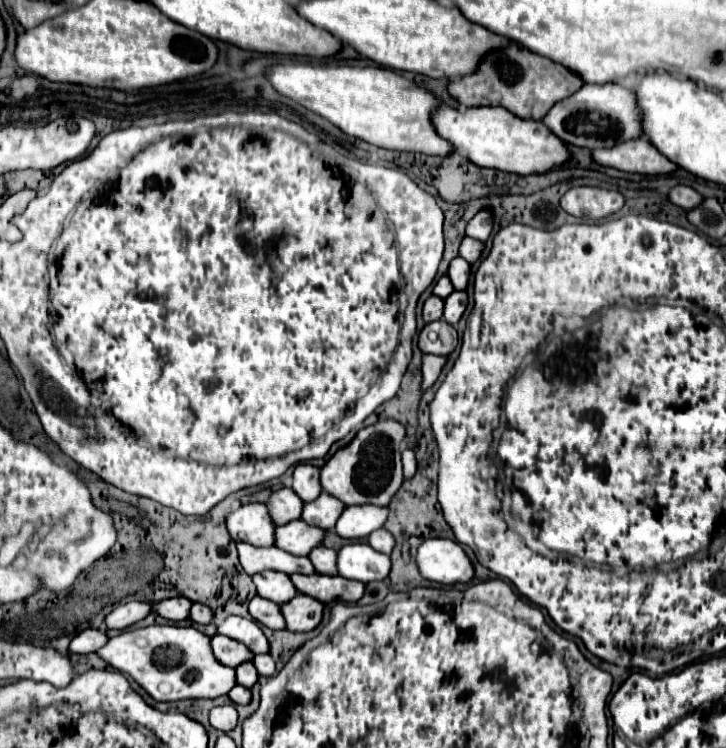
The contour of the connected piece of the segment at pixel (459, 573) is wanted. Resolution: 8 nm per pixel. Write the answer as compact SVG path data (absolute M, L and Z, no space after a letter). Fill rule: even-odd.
M448 538L426 540L418 548L418 568L426 580L438 584L466 584L474 578L474 566L462 546Z

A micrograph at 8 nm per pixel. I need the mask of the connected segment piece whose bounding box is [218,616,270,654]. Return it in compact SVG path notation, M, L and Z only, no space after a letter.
M230 616L224 620L224 624L218 626L218 632L246 644L254 654L266 654L270 650L264 632L260 630L260 626L254 620Z

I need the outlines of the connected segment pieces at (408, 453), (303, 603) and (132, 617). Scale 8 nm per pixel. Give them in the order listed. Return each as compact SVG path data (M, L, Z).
M404 450L402 452L402 462L404 462L404 478L412 478L414 472L416 472L416 456L414 456L414 450Z
M296 594L294 600L282 604L282 614L286 618L288 630L310 632L322 622L324 604L306 594Z
M126 602L126 604L120 604L116 610L112 610L108 616L106 616L106 628L118 628L118 630L124 630L140 620L144 620L148 614L150 614L150 604L148 602Z

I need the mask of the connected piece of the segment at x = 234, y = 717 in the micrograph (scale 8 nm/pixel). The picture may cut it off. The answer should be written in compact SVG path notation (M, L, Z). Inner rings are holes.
M218 706L210 712L210 724L216 730L230 732L236 728L236 722L238 722L238 714L236 714L234 706Z

